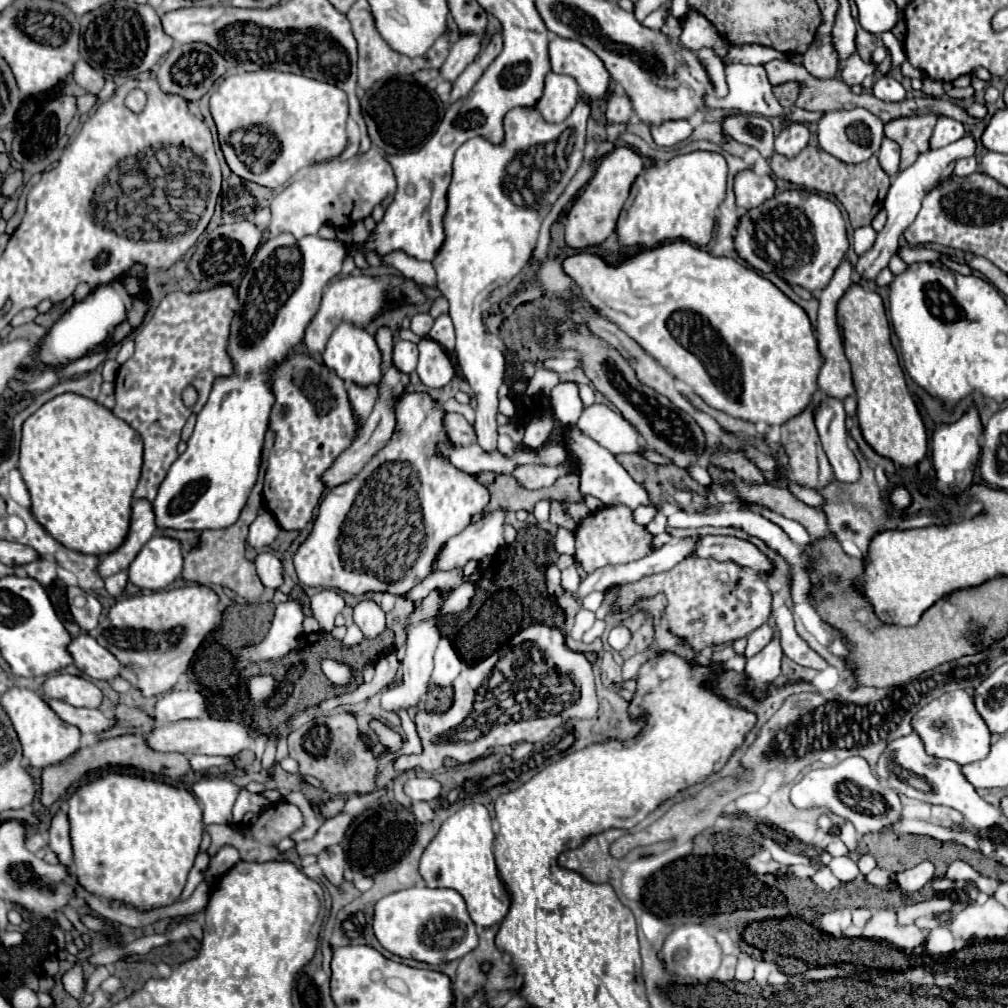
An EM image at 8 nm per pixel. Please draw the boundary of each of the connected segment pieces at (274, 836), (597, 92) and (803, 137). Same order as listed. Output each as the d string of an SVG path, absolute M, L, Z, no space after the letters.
M277 802L277 804L271 804L261 816L259 820L245 828L245 830L239 830L239 828L233 828L233 826L207 826L207 832L211 836L211 846L209 846L209 854L213 856L221 846L225 844L231 844L235 846L239 852L241 852L241 860L253 860L253 862L267 862L267 860L275 860L277 858L277 850L273 848L281 838L287 838L289 834L293 834L295 830L299 830L303 826L305 818L301 814L301 810L295 806L295 804L289 804L289 802Z
M553 36L549 42L549 58L551 70L573 76L579 82L583 94L591 100L603 98L607 94L611 76L597 54L581 42Z
M791 122L785 124L779 136L775 138L775 152L793 158L807 146L807 142L809 142L809 130L799 122Z

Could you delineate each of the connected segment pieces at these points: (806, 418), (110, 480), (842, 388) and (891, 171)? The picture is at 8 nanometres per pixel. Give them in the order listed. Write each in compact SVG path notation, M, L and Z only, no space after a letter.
M809 404L803 412L799 412L797 416L789 418L785 424L779 426L781 428L781 446L789 456L789 466L791 466L791 478L797 480L801 486L805 488L813 488L819 490L823 488L827 482L831 482L833 478L833 470L831 464L827 460L827 454L821 446L817 428L815 428L815 416L813 416L813 404Z
M59 394L23 422L19 472L31 496L31 512L55 540L71 550L101 556L121 546L129 530L131 496L141 466L139 432L81 394Z
M845 258L839 268L835 270L831 282L827 284L827 288L817 296L819 298L819 318L817 318L817 342L819 342L819 354L823 358L823 366L819 370L819 388L829 394L835 396L839 400L843 400L845 396L855 394L853 390L853 382L851 382L851 370L849 370L849 362L843 354L843 338L841 338L841 330L839 330L839 322L837 322L837 304L843 298L843 294L847 292L847 288L853 284L853 264Z
M885 138L877 156L879 156L881 168L883 168L891 178L895 178L895 176L899 174L899 162L901 162L899 146L897 146L895 142L891 142L889 138Z

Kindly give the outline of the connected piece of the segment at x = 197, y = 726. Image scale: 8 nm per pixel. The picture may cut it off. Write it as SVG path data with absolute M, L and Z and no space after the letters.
M197 718L197 720L179 720L173 724L155 724L153 730L145 736L147 744L157 752L179 752L179 754L207 754L207 756L231 756L251 744L249 726L243 722L231 722L221 718Z

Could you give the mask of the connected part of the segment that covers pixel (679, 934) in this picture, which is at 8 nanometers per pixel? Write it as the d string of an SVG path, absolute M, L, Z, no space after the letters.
M685 924L685 926L675 928L665 938L659 956L661 956L667 972L683 976L683 978L697 978L697 980L705 982L705 980L711 980L713 974L717 972L721 958L723 958L723 952L721 952L721 946L715 942L715 938L711 936L711 932L705 926Z

